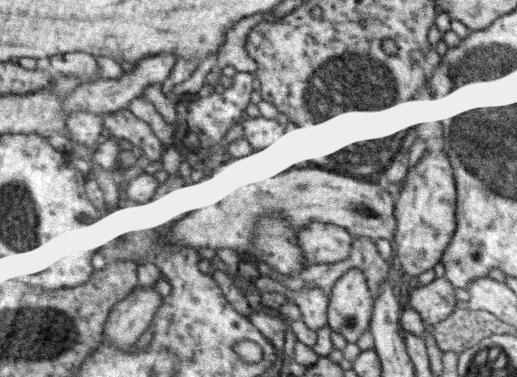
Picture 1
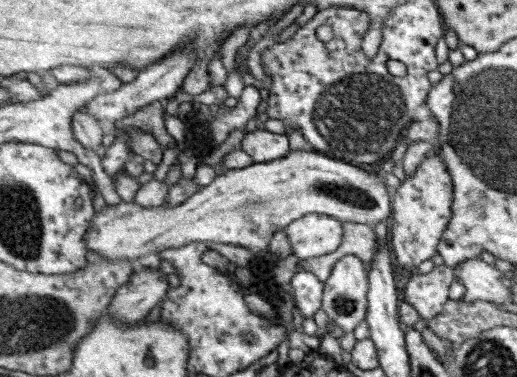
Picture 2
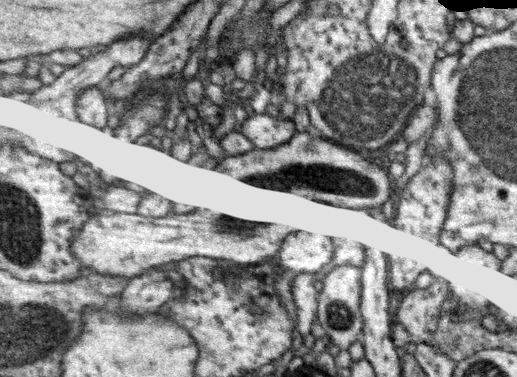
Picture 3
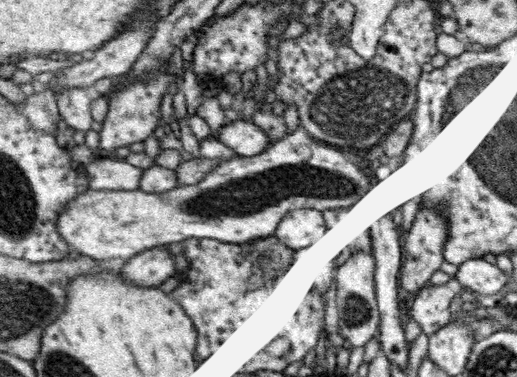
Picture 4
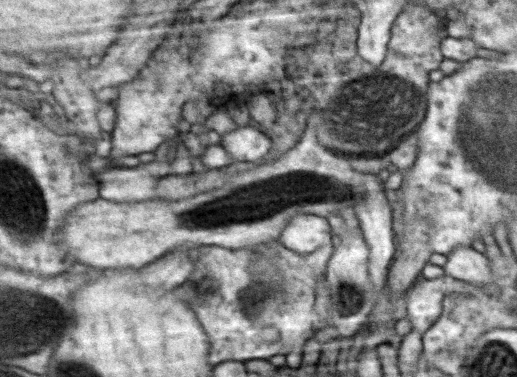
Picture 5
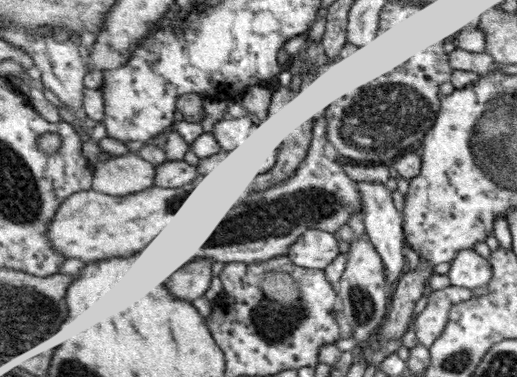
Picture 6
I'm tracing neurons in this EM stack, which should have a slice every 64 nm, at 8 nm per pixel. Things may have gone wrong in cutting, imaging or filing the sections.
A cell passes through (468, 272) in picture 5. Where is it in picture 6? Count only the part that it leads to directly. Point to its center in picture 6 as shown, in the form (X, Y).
(470, 270)

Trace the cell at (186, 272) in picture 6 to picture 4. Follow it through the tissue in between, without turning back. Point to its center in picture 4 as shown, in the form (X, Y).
(149, 271)

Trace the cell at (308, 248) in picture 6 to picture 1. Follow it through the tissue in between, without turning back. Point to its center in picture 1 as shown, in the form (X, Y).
(323, 244)

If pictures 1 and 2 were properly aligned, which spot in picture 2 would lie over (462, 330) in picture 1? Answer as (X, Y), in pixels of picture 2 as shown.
(459, 320)

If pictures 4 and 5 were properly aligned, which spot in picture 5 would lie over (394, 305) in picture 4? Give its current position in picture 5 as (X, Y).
(385, 297)

